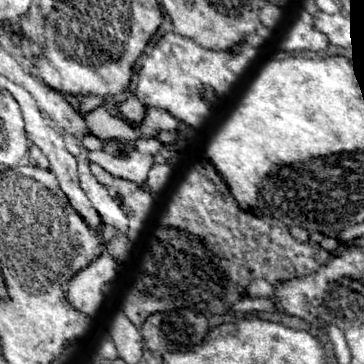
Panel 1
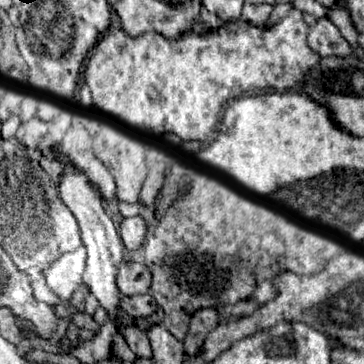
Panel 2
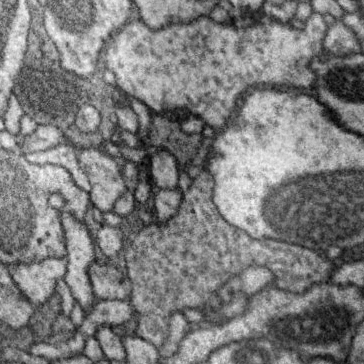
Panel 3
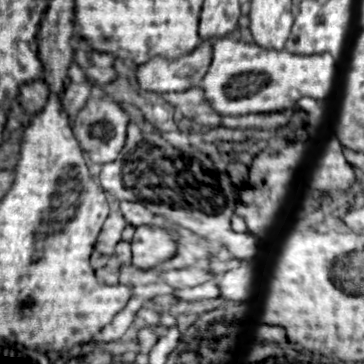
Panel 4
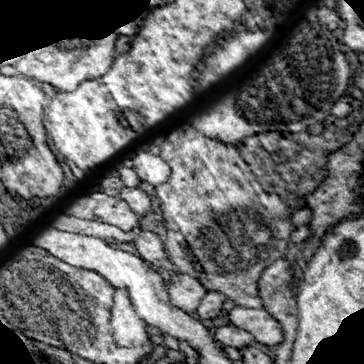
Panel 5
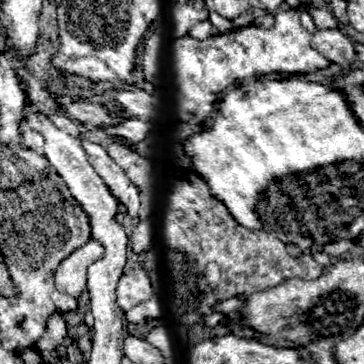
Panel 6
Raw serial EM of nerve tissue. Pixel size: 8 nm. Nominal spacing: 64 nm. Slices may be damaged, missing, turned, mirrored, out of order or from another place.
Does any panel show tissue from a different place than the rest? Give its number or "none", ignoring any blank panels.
4

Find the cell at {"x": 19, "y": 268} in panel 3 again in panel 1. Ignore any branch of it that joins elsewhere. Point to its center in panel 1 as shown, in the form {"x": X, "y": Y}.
{"x": 85, "y": 293}

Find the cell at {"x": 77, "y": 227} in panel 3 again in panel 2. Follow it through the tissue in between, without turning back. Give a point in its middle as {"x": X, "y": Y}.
{"x": 104, "y": 246}

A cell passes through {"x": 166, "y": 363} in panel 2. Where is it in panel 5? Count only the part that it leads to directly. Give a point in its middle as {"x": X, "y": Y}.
{"x": 259, "y": 323}

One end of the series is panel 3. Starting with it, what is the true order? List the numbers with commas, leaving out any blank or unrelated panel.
3, 2, 5, 6, 1

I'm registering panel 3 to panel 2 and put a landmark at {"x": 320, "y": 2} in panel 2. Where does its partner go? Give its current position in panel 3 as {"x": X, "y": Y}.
{"x": 341, "y": 5}

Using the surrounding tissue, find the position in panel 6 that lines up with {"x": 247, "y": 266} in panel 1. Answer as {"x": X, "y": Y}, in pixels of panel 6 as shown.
{"x": 234, "y": 278}

